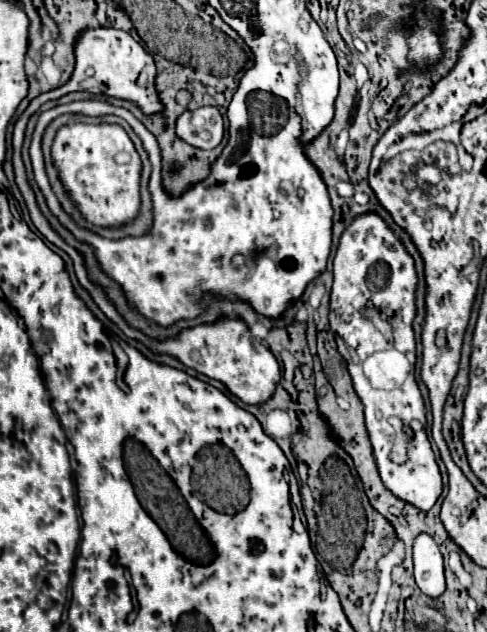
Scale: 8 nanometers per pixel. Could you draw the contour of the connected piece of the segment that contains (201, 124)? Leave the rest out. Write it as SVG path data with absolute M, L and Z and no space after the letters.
M200 107L196 111L184 111L176 117L180 123L180 139L194 147L214 149L224 135L222 115L216 107Z

